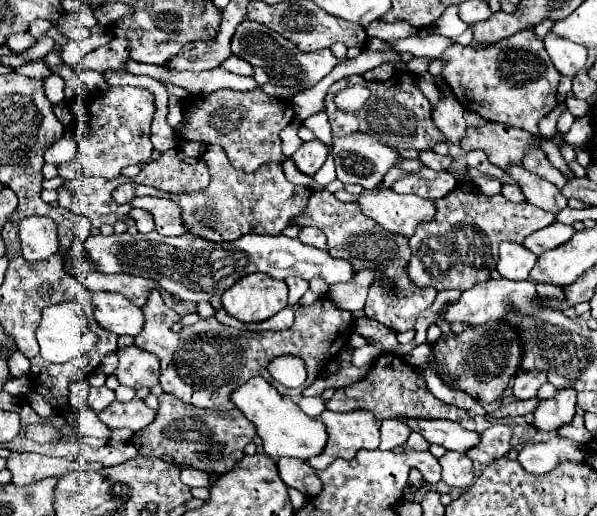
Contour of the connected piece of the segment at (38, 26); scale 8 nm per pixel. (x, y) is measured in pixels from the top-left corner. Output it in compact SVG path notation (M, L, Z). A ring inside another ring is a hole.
M36 19L36 21L32 21L32 25L30 25L30 33L36 37L36 41L38 39L42 39L40 35L44 33L44 31L48 31L52 27L52 21L48 21L48 19Z

